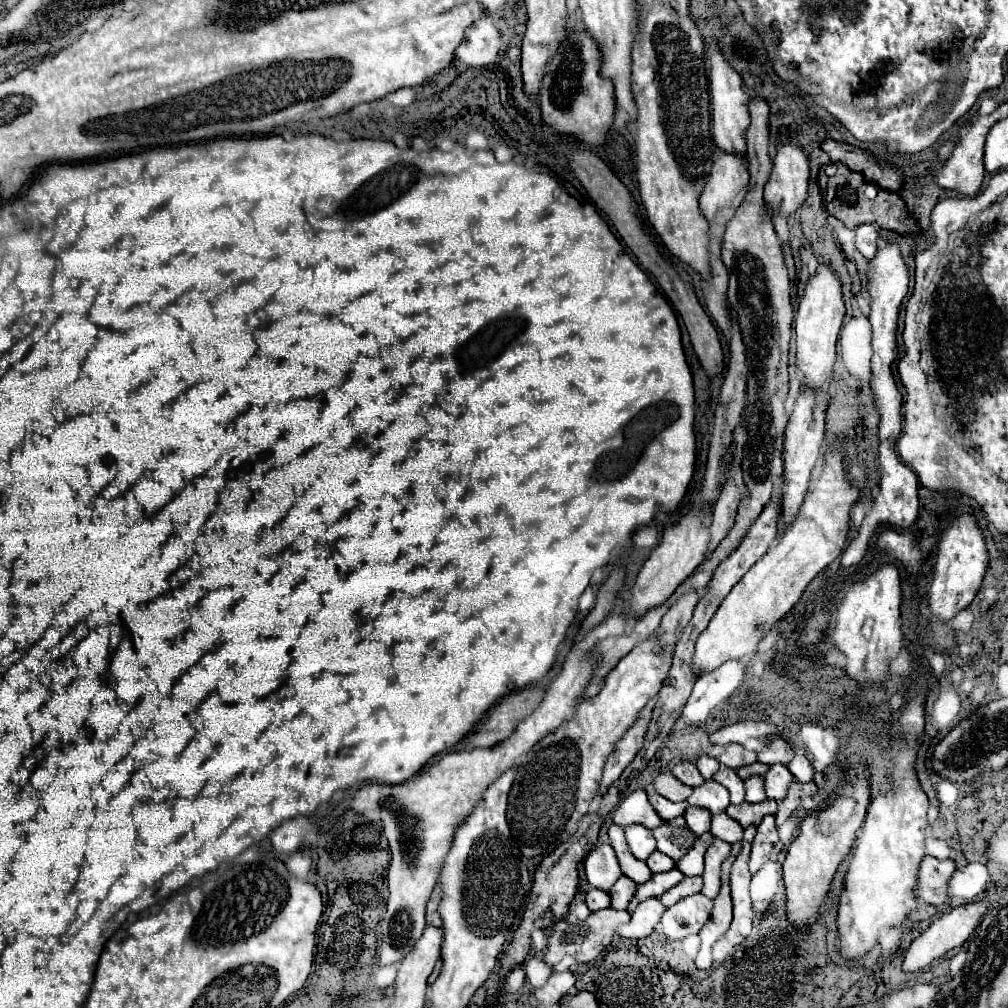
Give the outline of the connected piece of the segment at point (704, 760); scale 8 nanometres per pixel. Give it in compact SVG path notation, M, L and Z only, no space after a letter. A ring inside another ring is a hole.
M701 755L697 761L695 761L695 767L699 769L699 773L705 777L705 779L711 779L713 773L719 769L719 761L709 757L709 755Z

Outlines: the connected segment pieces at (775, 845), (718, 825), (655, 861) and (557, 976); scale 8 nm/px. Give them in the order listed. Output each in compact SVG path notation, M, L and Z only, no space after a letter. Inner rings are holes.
M767 815L761 821L761 825L757 827L757 835L753 839L753 849L751 849L751 857L749 857L751 873L757 873L761 869L761 865L767 861L777 861L781 849L783 849L783 845L777 837L775 817Z
M727 813L713 815L711 833L713 833L713 837L723 839L727 843L737 843L743 839L743 827L737 821L733 821Z
M655 851L653 855L649 855L649 859L645 863L647 863L647 867L653 873L661 873L661 871L667 871L667 869L675 867L675 861L671 857L667 857L667 855L661 855L659 851Z
M555 971L551 973L545 987L535 989L535 999L541 1007L547 1007L551 1003L557 1003L563 995L575 991L575 975L571 971Z

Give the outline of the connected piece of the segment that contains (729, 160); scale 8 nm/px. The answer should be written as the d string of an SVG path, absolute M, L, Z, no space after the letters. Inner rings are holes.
M717 151L713 169L701 193L701 213L711 225L727 225L739 203L745 199L749 183L747 155Z

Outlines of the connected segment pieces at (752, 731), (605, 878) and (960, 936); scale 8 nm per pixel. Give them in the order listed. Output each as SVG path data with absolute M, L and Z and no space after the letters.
M741 721L729 727L723 727L711 735L713 745L727 745L727 743L743 743L749 737L765 739L769 735L777 735L779 729L767 723L755 723L755 721Z
M599 845L585 859L585 875L591 887L609 891L613 883L623 875L611 845Z
M979 901L979 903L971 903L971 905L957 907L957 909L953 909L951 913L939 917L933 925L929 925L927 931L923 931L923 933L911 943L911 949L907 949L907 953L905 953L903 969L905 969L905 971L919 971L919 969L923 969L927 963L931 963L933 959L939 959L939 957L943 957L945 953L949 953L951 949L961 947L961 945L971 937L973 929L975 929L977 923L979 923L979 917L985 913L985 909L987 909L987 903L985 903L985 901Z

